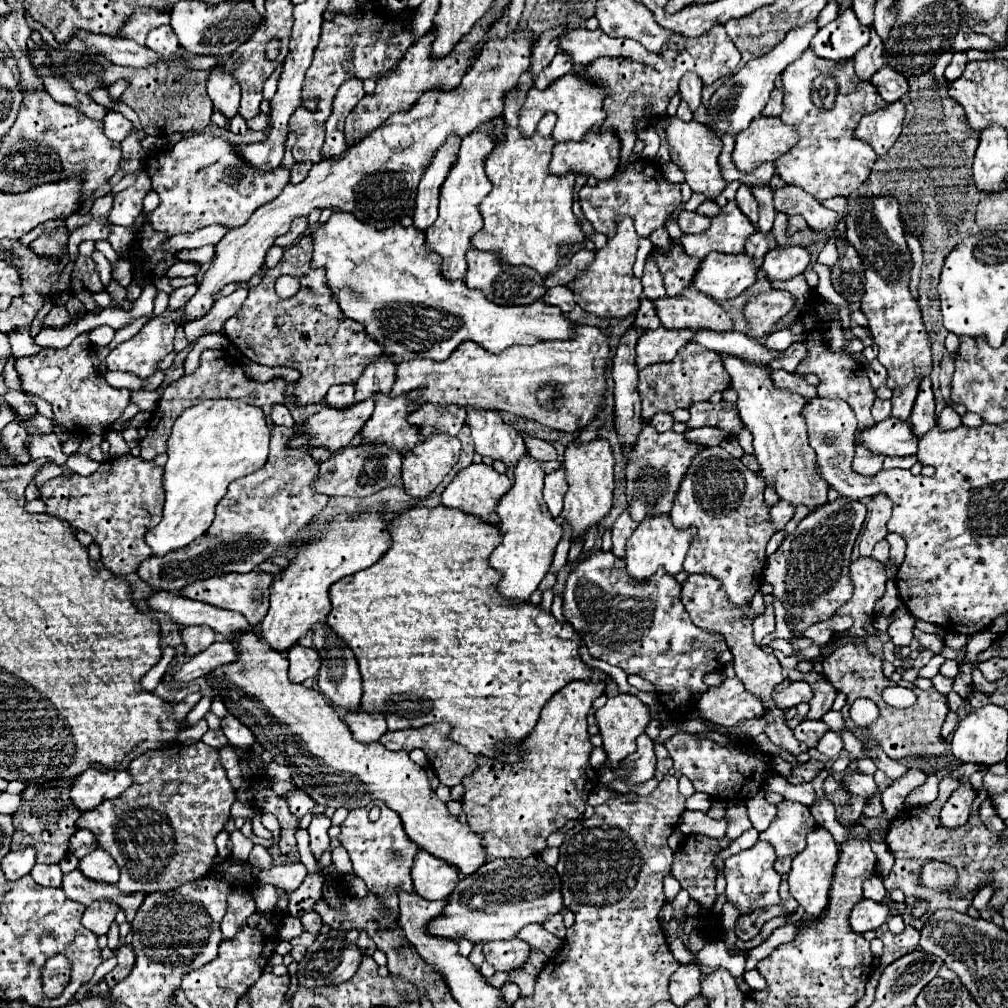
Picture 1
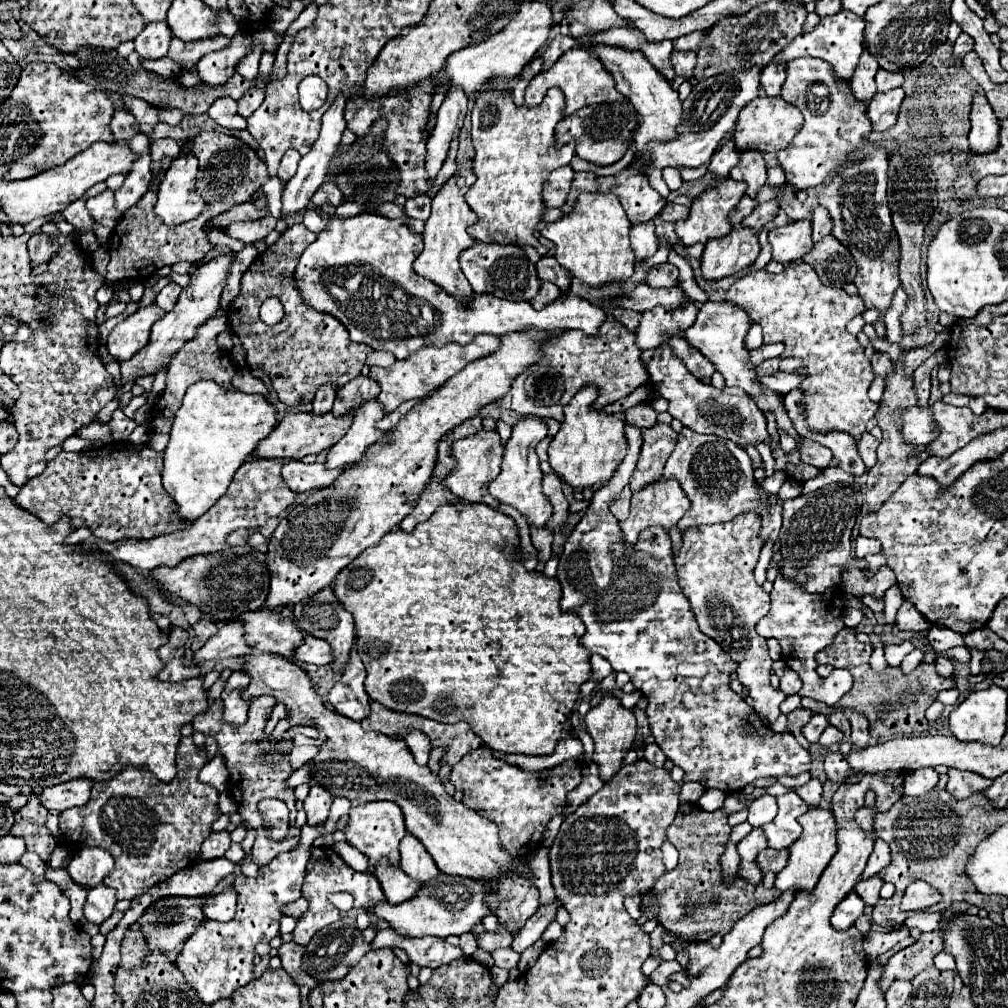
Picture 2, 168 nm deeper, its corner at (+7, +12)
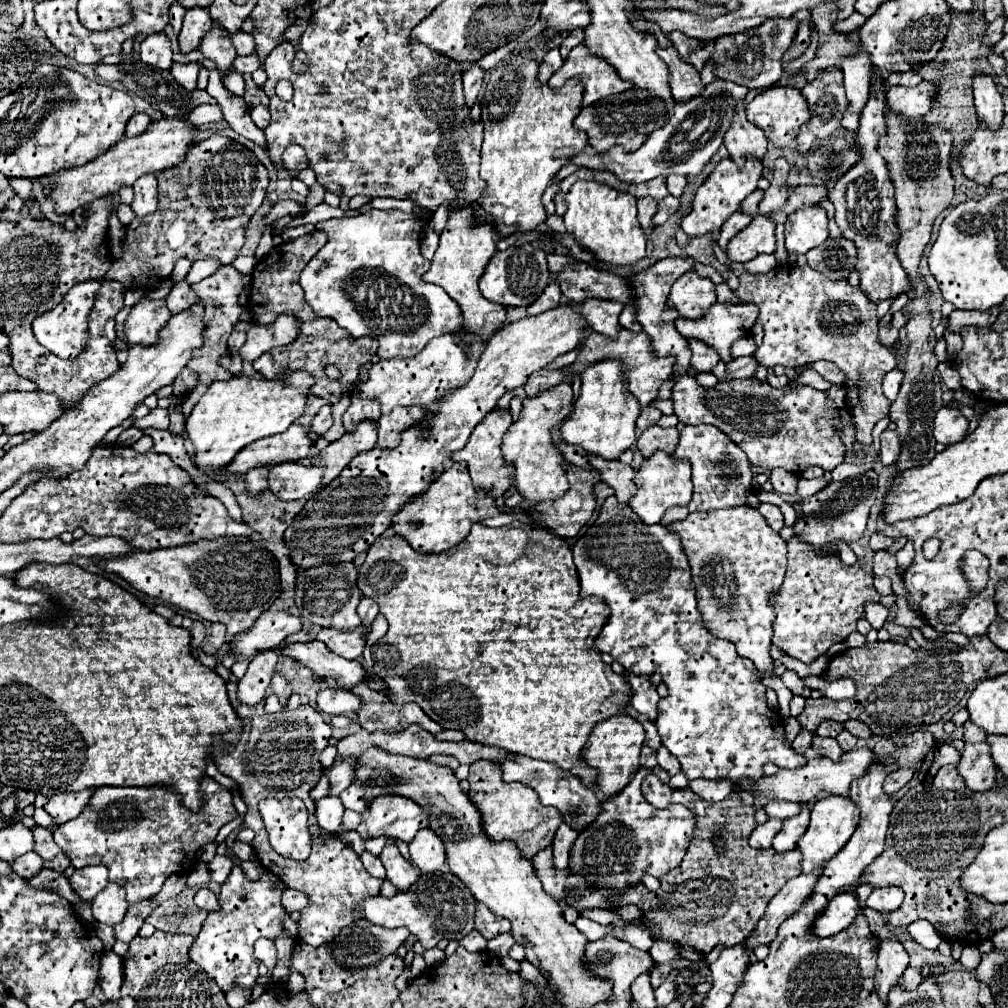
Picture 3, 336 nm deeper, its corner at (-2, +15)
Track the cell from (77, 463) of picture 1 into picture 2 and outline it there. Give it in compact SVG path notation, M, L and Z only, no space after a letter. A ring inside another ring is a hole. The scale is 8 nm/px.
M91 422L89 426L79 428L77 436L81 440L103 440L103 442L107 442L109 440L109 430L103 428L103 424L99 424L99 422Z

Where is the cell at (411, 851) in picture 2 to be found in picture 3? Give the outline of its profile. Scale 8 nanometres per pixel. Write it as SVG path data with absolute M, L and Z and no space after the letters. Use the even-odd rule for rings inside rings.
M422 829L410 843L412 863L422 873L438 871L446 863L446 851L442 839L432 829Z

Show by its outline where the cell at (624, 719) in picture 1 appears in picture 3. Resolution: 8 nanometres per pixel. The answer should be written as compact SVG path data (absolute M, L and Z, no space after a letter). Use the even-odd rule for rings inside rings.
M630 715L606 719L592 729L592 733L584 745L584 749L586 749L584 759L586 759L588 767L594 767L598 771L596 787L602 793L602 799L614 797L616 793L620 793L620 789L624 789L624 785L628 785L628 781L632 781L632 777L636 775L636 769L640 767L638 757L640 757L644 737L646 737L646 731L642 727L642 723L638 723Z

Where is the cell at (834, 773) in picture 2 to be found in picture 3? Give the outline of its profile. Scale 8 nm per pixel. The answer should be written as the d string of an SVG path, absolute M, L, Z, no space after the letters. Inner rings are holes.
M814 735L812 737L812 749L822 755L822 757L828 757L832 761L838 761L842 757L842 749L840 745L834 741L834 739L828 739L828 737L820 737L820 735Z

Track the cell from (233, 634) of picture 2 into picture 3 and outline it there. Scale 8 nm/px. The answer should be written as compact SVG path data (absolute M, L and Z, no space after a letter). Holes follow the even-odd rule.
M264 611L248 631L232 639L230 647L236 655L254 657L260 651L276 649L288 635L298 633L300 629L300 617L288 611Z

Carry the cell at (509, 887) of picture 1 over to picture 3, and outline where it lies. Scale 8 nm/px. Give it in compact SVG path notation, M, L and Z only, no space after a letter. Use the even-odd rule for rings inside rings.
M448 869L420 875L416 885L408 893L398 893L390 899L378 895L360 903L360 911L366 921L380 927L408 927L410 933L418 935L424 949L436 947L440 939L460 941L472 931L472 915L476 911L476 899L468 887L452 875ZM440 925L440 931L438 931Z

